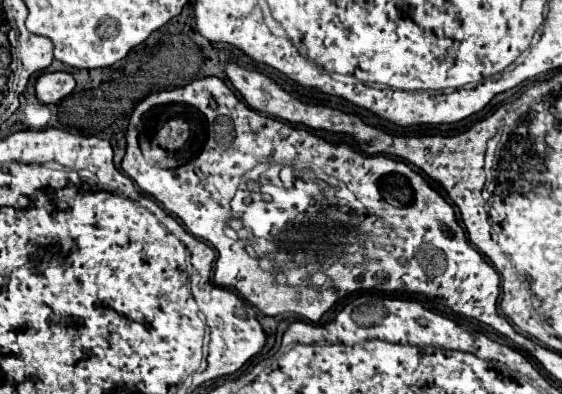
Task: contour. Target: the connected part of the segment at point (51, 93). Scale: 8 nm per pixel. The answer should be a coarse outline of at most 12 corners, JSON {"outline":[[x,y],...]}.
{"outline":[[43,73],[35,97],[49,105],[75,87],[71,73]]}

